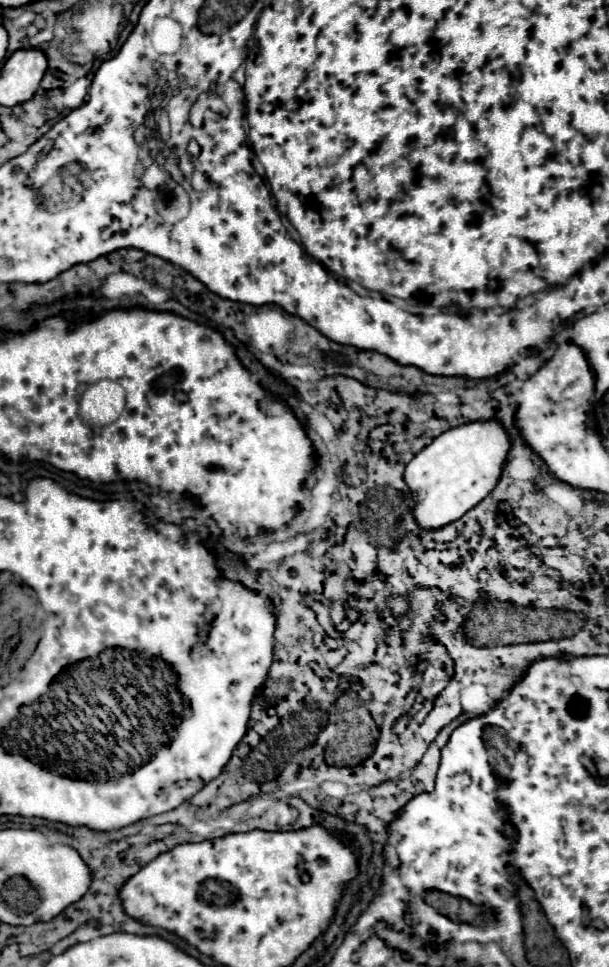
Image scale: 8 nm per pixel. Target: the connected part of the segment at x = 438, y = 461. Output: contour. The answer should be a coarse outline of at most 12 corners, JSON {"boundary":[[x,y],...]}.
{"boundary":[[501,424],[437,436],[403,474],[415,524],[439,530],[499,482]]}

